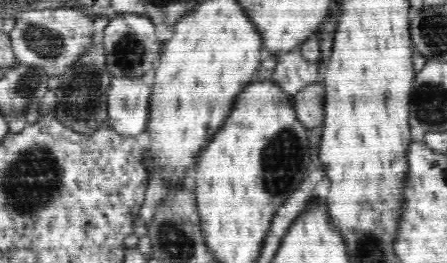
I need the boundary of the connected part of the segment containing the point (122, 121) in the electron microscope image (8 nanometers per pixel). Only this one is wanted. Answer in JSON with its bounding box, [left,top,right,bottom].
[106,78,150,138]

